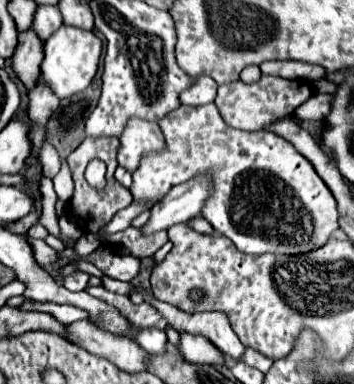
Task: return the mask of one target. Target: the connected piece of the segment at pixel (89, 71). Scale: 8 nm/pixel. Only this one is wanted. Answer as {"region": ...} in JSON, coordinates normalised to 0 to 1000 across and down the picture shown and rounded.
{"region":[[[172,65],[133,107],[127,107],[127,154],[116,164],[116,201],[121,211],[150,227],[167,258],[201,253],[218,237],[234,237],[268,201],[280,154],[285,154],[291,112],[263,81],[240,81],[223,70]]]}

